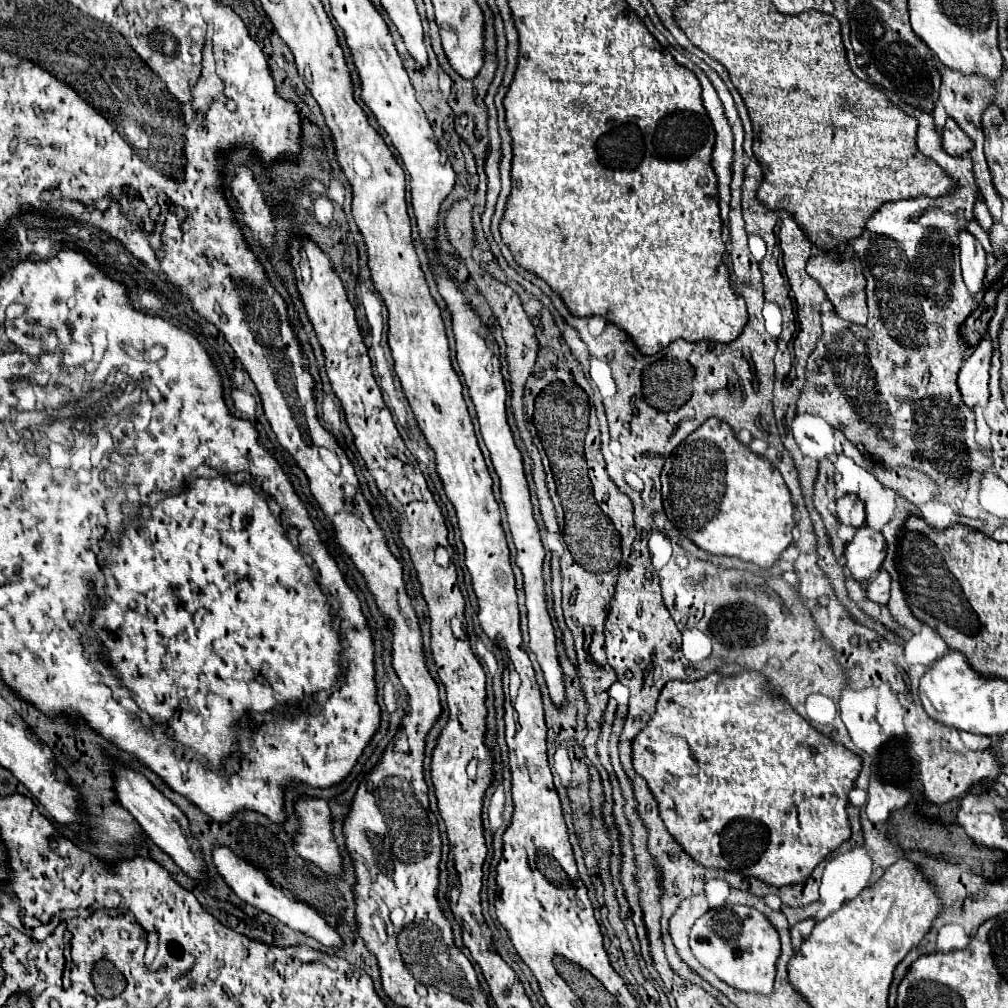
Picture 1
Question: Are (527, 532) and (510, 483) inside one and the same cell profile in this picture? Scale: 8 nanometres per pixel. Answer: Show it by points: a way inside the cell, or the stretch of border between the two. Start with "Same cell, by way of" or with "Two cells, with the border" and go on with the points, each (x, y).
Same cell, by way of (516, 508)

